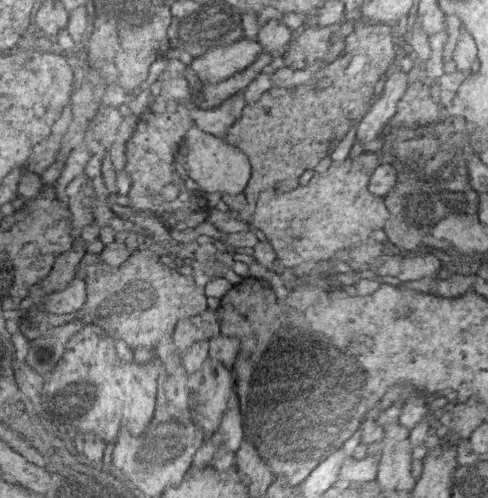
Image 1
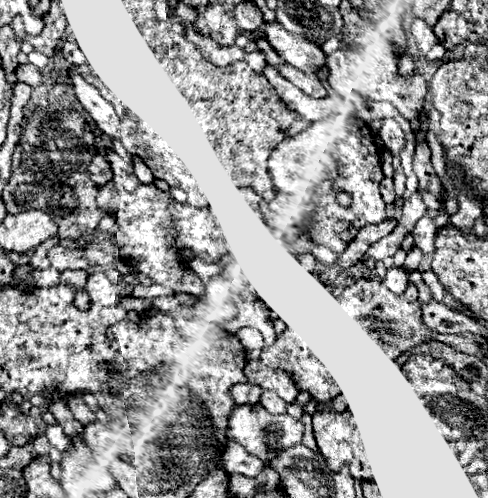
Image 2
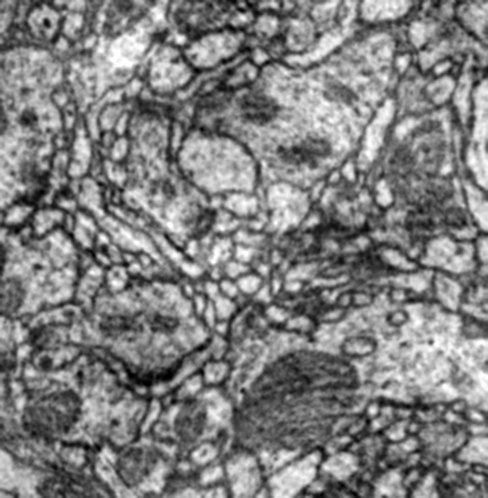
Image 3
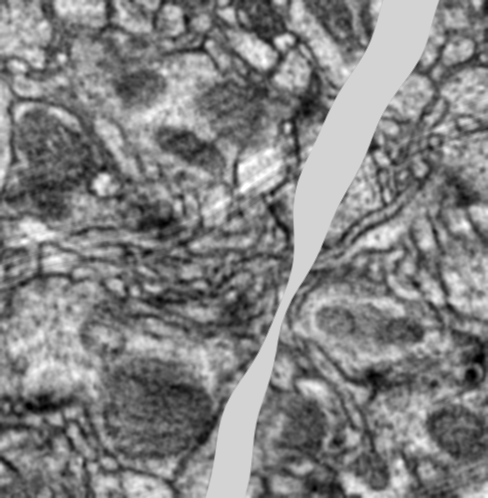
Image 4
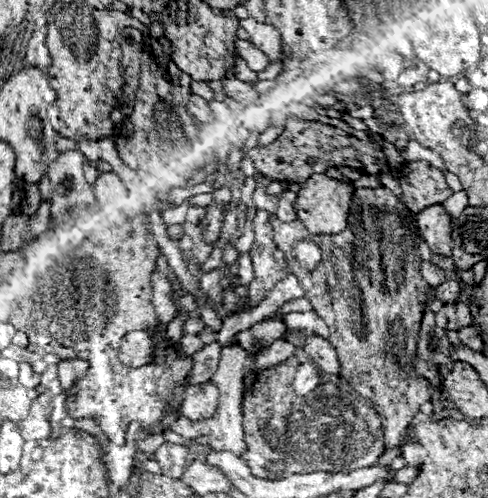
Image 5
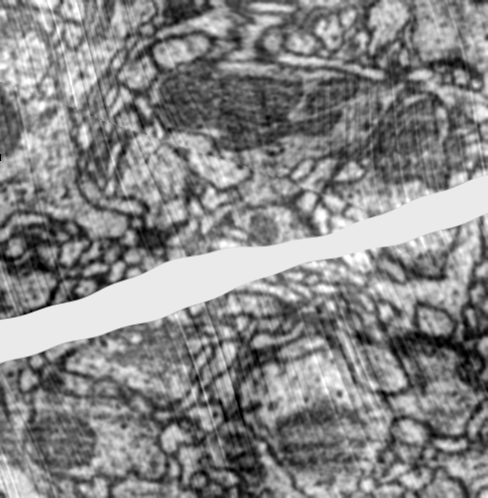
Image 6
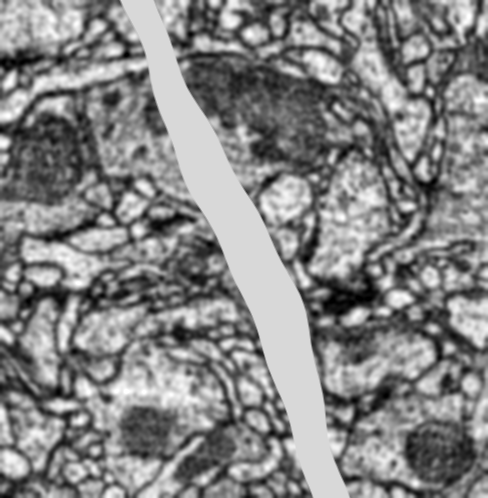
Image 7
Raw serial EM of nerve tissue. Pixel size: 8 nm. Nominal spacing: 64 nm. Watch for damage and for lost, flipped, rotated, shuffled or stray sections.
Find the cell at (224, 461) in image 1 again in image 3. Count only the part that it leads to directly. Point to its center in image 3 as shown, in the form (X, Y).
(210, 475)

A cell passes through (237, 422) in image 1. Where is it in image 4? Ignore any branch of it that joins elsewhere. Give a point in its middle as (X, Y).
(300, 467)

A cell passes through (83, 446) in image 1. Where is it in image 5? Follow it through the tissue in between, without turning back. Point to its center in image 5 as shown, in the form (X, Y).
(36, 53)

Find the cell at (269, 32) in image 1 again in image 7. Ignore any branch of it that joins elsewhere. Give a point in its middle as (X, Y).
(258, 33)

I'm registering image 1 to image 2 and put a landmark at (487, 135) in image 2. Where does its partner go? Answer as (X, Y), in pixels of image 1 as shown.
(14, 125)

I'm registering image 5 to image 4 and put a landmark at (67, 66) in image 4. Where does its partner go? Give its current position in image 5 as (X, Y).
(418, 403)

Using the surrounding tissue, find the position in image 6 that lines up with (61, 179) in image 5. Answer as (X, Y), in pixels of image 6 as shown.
(199, 460)

